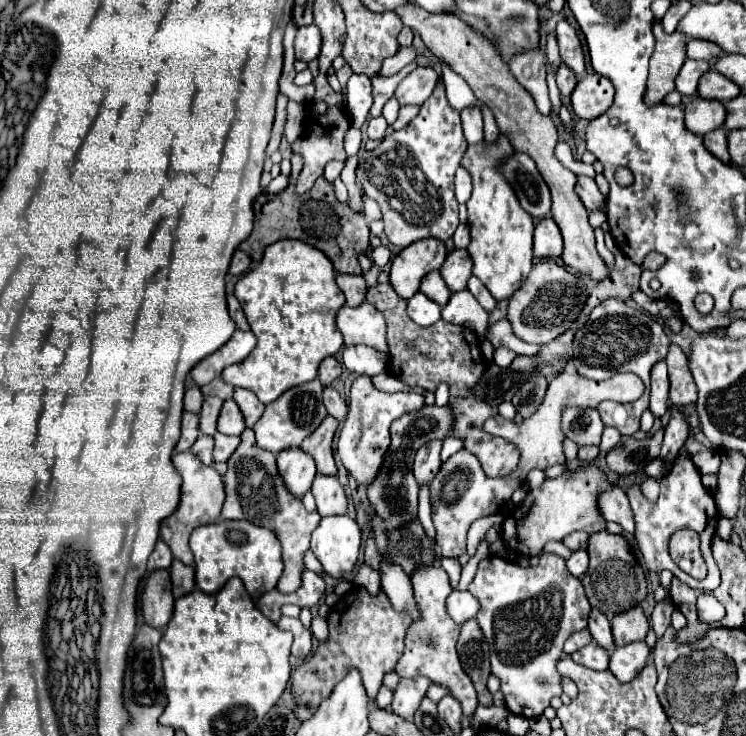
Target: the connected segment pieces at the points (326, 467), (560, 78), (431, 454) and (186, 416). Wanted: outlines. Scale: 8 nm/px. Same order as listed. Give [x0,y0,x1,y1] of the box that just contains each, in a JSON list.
[[301,415,339,475],[557,65,577,97],[413,441,443,487],[177,413,199,451]]

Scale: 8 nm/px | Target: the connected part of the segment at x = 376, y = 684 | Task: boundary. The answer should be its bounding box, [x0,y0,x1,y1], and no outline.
[293,587,413,719]

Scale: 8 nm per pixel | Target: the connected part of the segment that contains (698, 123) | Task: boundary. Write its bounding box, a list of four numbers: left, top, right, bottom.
[685,97,727,135]

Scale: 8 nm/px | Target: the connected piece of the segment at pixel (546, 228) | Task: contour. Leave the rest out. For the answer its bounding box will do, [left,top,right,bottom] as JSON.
[533,217,563,259]

